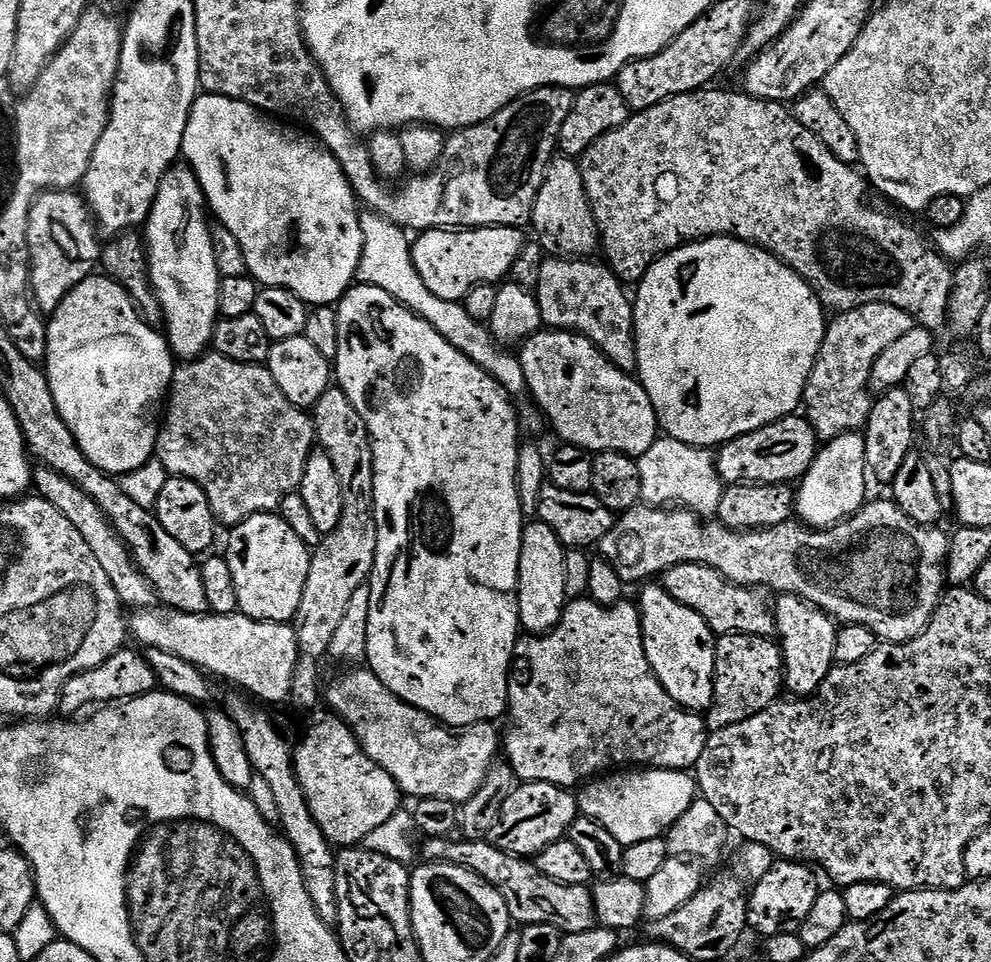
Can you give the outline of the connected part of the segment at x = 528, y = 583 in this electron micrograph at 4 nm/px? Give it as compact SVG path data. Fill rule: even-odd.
M539 522L525 523L516 587L520 626L525 633L551 632L554 625L562 618L570 600L566 594L565 555L566 549L563 542L558 538L558 534L554 534L554 530L550 530L550 526Z

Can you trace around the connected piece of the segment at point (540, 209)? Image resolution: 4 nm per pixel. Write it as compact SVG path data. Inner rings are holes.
M560 154L549 164L540 192L537 194L536 201L532 207L530 228L536 231L536 236L534 236L535 243L544 247L545 253L552 258L592 258L601 251L602 245L600 243L598 222L594 218L594 210L590 206L590 198L584 189L582 170L573 157Z

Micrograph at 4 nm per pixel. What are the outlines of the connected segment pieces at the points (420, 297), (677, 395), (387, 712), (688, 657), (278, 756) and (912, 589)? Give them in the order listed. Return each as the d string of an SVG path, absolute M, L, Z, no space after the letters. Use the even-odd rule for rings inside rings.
M365 211L361 215L360 225L362 226L362 258L356 271L356 280L361 284L378 286L378 290L386 290L386 294L390 294L399 304L409 308L414 315L430 322L430 326L434 326L434 330L438 330L438 334L442 334L442 338L446 338L450 346L454 346L459 352L466 354L466 358L482 366L482 370L489 372L508 391L509 396L519 398L520 395L525 395L528 392L528 383L519 355L512 353L511 356L508 353L511 351L501 346L481 321L470 318L470 314L466 314L463 303L443 300L438 298L438 294L430 294L430 290L426 290L426 282L422 282L412 261L409 233L384 216L370 211Z
M710 236L694 244L683 244L673 252L667 252L648 267L648 273L638 282L640 288L634 292L632 319L636 326L636 372L641 386L646 390L656 411L663 435L677 439L692 447L715 449L721 444L729 444L742 434L750 434L770 422L793 415L801 407L804 387L814 370L814 362L820 353L826 327L826 309L814 294L812 287L790 266L786 266L773 252L747 244L735 236Z
M360 666L355 670L348 670L345 676L340 676L332 685L326 688L326 704L335 712L345 724L351 728L356 739L359 740L367 754L386 774L398 782L401 793L405 797L419 798L446 798L457 806L462 806L482 786L497 763L496 751L502 748L502 736L496 733L497 725L473 724L470 728L452 731L447 727L438 726L437 721L431 719L425 712L402 702L393 692L386 690L386 686L367 667Z
M648 582L639 589L640 625L644 635L646 658L658 682L689 712L703 713L712 707L716 698L716 641L717 633L690 606L682 606L656 582Z
M243 695L232 696L222 710L238 726L242 734L242 742L246 746L246 754L252 763L253 773L261 776L274 793L274 798L280 812L279 831L284 839L290 842L294 854L300 863L302 878L306 886L306 894L310 894L310 902L314 902L314 910L318 910L320 917L329 926L336 924L338 906L336 905L336 852L333 845L329 844L326 834L318 826L314 814L310 814L310 806L304 797L302 786L296 777L294 763L294 748L284 741L282 733L276 729L276 724L263 712L263 707L257 706L251 699ZM252 704L253 705L252 705ZM260 707L260 708L255 708Z
M888 498L876 500L873 504L872 501L865 503L864 507L858 509L853 516L849 516L847 520L843 520L840 524L835 524L832 528L810 528L803 522L789 522L779 524L773 528L737 530L735 528L728 528L719 522L705 522L695 512L684 506L637 506L623 513L617 519L615 526L610 530L610 534L606 534L606 538L600 540L598 552L604 561L614 568L625 585L628 586L636 583L636 585L639 585L641 582L648 582L653 578L663 577L666 570L670 570L679 564L705 564L714 570L718 570L725 578L735 584L745 584L748 588L770 588L777 594L801 596L802 599L809 600L815 608L820 608L826 615L831 616L833 620L841 625L857 624L858 626L866 626L875 634L877 641L886 644L905 644L916 636L921 636L927 630L928 624L932 621L932 615L935 614L936 608L946 591L945 567L948 563L950 536L948 532L946 534L942 529L943 527L940 526L927 528L923 524L914 522L896 503Z

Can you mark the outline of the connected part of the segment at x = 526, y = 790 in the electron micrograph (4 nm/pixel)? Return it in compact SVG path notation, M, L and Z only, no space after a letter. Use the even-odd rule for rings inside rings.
M537 780L524 782L513 787L512 793L508 795L502 806L502 814L498 818L494 830L490 830L490 834L486 839L489 844L492 844L498 850L509 852L511 856L535 858L540 855L542 850L546 850L546 846L567 837L568 828L576 821L577 815L577 797L569 789L559 788L557 784L547 784Z

